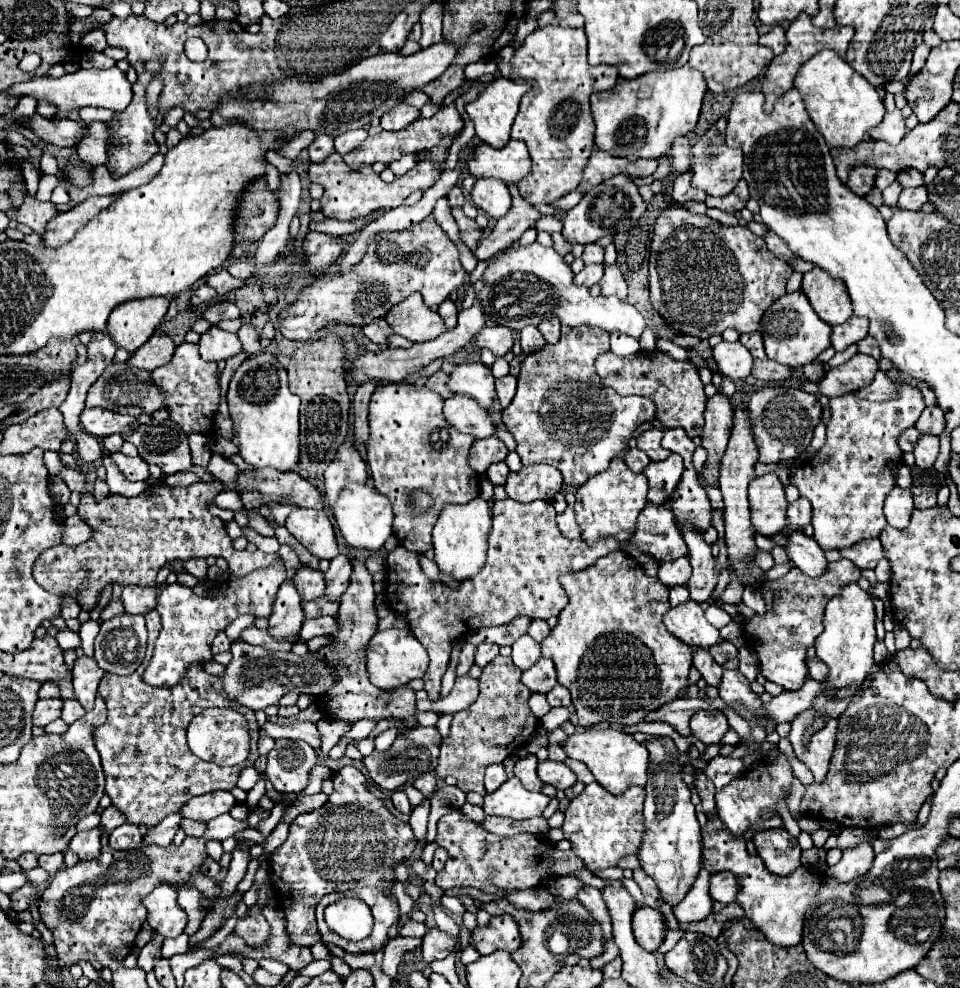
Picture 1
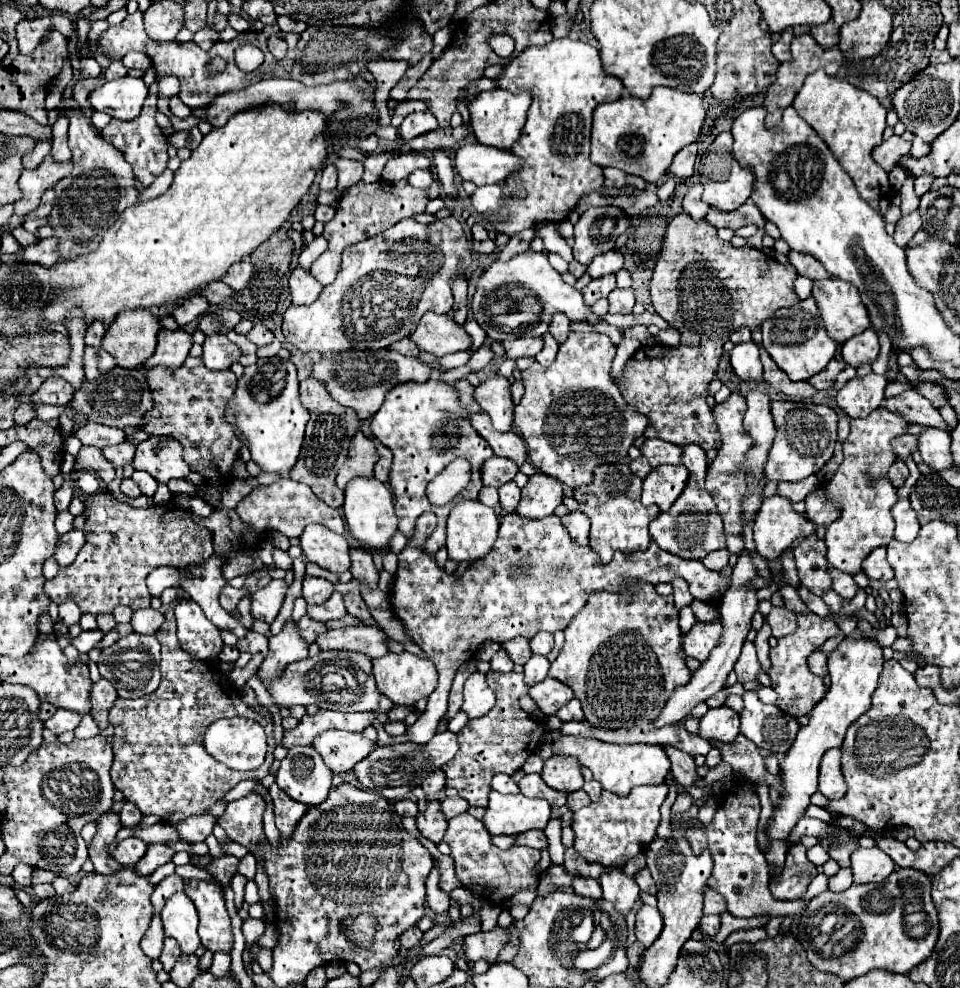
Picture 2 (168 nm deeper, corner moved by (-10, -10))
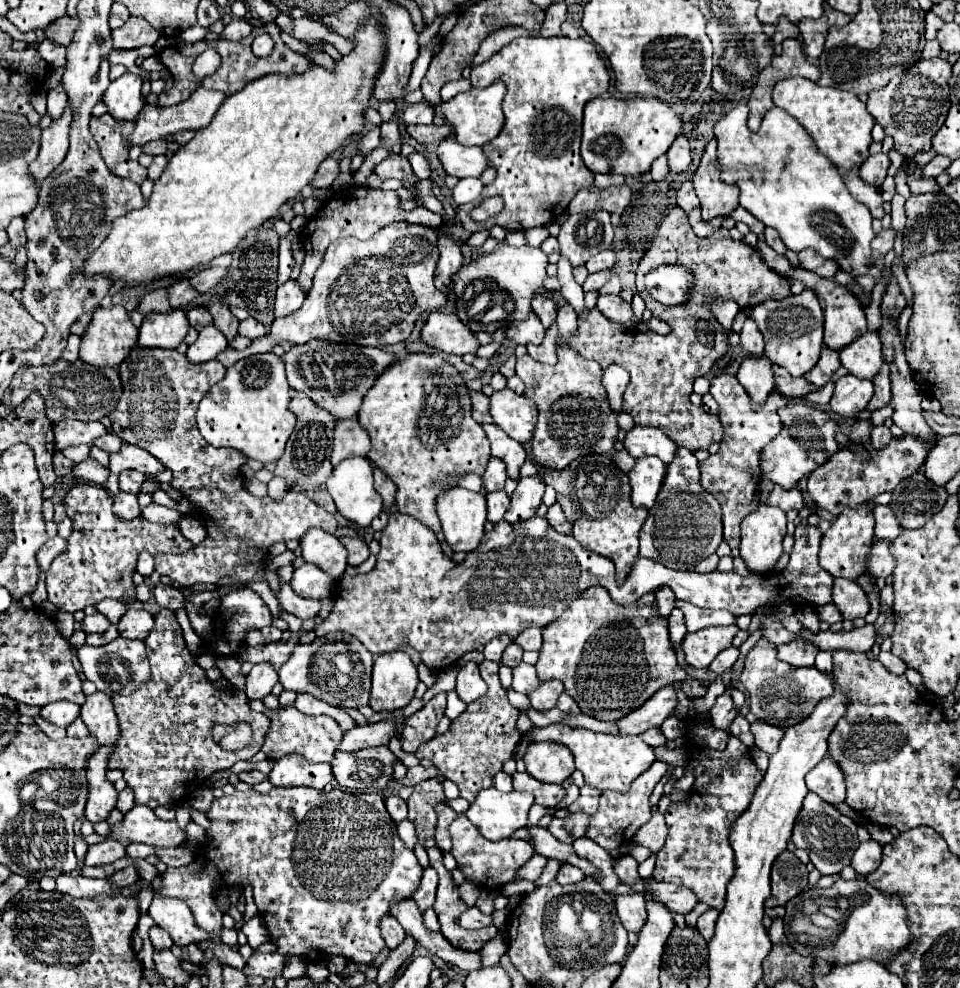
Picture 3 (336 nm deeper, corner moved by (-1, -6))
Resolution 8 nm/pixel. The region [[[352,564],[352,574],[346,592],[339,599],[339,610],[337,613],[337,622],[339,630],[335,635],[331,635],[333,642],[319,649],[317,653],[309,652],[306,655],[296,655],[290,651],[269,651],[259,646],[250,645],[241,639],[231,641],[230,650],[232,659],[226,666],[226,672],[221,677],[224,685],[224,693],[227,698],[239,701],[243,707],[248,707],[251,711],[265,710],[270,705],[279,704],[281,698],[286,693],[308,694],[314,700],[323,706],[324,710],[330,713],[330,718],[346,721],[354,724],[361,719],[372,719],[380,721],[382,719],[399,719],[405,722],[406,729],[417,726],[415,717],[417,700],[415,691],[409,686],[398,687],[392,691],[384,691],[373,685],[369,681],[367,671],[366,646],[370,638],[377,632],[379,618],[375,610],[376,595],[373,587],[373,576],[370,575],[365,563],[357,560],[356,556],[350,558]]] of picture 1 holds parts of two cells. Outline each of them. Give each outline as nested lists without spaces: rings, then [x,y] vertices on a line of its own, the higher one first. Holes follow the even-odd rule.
[[[350,558],[352,574],[346,592],[339,599],[337,622],[339,630],[331,635],[333,642],[317,651],[319,659],[328,665],[328,670],[335,680],[331,690],[315,699],[324,710],[330,713],[330,718],[354,724],[361,719],[399,719],[405,722],[406,729],[417,726],[415,717],[417,700],[415,691],[409,686],[398,687],[392,691],[384,691],[369,681],[367,671],[366,646],[370,638],[377,632],[379,618],[375,610],[376,595],[373,587],[373,576],[370,575],[365,563]]]
[[[241,639],[231,641],[232,659],[221,677],[227,698],[239,701],[251,711],[265,710],[270,705],[279,704],[286,693],[308,694],[317,699],[331,690],[335,680],[328,670],[328,665],[314,652],[296,655],[290,651],[269,651],[259,646],[250,645]]]

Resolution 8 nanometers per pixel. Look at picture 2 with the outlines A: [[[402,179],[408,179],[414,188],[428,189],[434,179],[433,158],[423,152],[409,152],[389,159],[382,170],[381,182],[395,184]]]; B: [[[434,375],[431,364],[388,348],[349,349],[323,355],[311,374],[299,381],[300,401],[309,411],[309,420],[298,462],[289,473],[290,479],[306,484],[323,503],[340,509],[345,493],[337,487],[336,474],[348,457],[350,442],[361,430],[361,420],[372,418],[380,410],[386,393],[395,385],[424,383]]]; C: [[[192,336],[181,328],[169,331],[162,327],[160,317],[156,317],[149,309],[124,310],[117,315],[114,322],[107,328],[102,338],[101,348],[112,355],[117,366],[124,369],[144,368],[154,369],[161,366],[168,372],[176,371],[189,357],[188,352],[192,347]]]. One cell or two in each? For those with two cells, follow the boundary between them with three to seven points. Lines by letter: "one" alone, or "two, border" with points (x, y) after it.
A: two, border (433, 172), (416, 168), (405, 178)
B: two, border (311, 373), (336, 400), (344, 406), (350, 407), (361, 419)
C: two, border (162, 327), (156, 336), (155, 349), (143, 363), (143, 367)

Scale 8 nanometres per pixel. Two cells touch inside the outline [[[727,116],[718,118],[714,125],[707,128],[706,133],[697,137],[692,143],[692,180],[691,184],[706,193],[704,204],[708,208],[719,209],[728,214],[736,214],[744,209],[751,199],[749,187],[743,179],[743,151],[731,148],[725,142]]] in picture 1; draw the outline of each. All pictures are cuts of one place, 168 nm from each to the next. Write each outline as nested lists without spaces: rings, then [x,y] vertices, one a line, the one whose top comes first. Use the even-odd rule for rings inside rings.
[[[727,116],[718,118],[718,121],[714,125],[709,126],[706,133],[697,137],[697,140],[691,146],[691,184],[711,197],[729,195],[743,178],[743,151],[740,148],[731,148],[726,145],[726,126]]]
[[[742,178],[729,195],[724,197],[706,196],[703,203],[708,208],[719,209],[719,211],[724,211],[728,214],[736,214],[746,207],[749,199],[751,199],[749,187],[746,184],[746,180]]]

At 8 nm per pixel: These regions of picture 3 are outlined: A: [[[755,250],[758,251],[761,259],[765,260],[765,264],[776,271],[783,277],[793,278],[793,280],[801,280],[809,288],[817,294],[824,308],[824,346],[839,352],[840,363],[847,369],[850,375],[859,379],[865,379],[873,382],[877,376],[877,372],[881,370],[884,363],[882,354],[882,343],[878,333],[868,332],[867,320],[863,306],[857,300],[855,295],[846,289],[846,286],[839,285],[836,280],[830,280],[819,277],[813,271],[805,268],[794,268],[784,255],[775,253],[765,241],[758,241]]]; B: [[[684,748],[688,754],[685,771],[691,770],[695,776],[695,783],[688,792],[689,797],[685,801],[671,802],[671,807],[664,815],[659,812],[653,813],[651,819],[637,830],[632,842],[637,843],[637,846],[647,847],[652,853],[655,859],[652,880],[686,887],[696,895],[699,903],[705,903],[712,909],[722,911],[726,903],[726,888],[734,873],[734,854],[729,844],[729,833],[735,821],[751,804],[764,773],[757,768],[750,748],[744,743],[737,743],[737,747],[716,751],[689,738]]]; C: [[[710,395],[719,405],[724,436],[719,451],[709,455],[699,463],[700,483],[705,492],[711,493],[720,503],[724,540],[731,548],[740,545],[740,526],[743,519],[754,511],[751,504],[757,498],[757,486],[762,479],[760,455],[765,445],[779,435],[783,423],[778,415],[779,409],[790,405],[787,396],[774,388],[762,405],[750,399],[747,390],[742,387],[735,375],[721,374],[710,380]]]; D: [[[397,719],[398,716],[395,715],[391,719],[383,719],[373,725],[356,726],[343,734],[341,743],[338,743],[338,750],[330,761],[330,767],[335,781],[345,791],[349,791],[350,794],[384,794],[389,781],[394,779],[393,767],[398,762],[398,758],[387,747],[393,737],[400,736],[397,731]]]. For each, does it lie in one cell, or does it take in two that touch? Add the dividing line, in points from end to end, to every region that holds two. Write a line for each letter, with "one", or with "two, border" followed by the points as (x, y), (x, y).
A: two, border (867, 332), (854, 338), (839, 352)
B: two, border (664, 815), (667, 830), (666, 836), (654, 857)
C: one
D: two, border (386, 746), (383, 744), (354, 751), (338, 750)

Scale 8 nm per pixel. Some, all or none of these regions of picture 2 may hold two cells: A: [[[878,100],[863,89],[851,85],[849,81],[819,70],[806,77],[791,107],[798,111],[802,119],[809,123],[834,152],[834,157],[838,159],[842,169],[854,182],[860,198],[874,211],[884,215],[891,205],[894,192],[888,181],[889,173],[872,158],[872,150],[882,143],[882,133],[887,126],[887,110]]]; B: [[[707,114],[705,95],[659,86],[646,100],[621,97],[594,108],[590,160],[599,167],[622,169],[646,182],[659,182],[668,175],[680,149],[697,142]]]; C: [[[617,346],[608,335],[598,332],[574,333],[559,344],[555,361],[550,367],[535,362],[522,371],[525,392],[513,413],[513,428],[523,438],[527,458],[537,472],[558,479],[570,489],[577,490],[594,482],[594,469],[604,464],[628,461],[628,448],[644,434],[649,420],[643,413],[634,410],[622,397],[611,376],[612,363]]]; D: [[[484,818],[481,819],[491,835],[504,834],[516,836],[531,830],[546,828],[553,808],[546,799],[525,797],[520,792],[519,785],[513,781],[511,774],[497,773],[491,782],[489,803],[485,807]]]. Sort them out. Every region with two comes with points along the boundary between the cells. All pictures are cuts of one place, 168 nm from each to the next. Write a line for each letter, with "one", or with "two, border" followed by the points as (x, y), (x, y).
A: one
B: one
C: one
D: two, border (491, 790), (502, 793), (519, 792)

